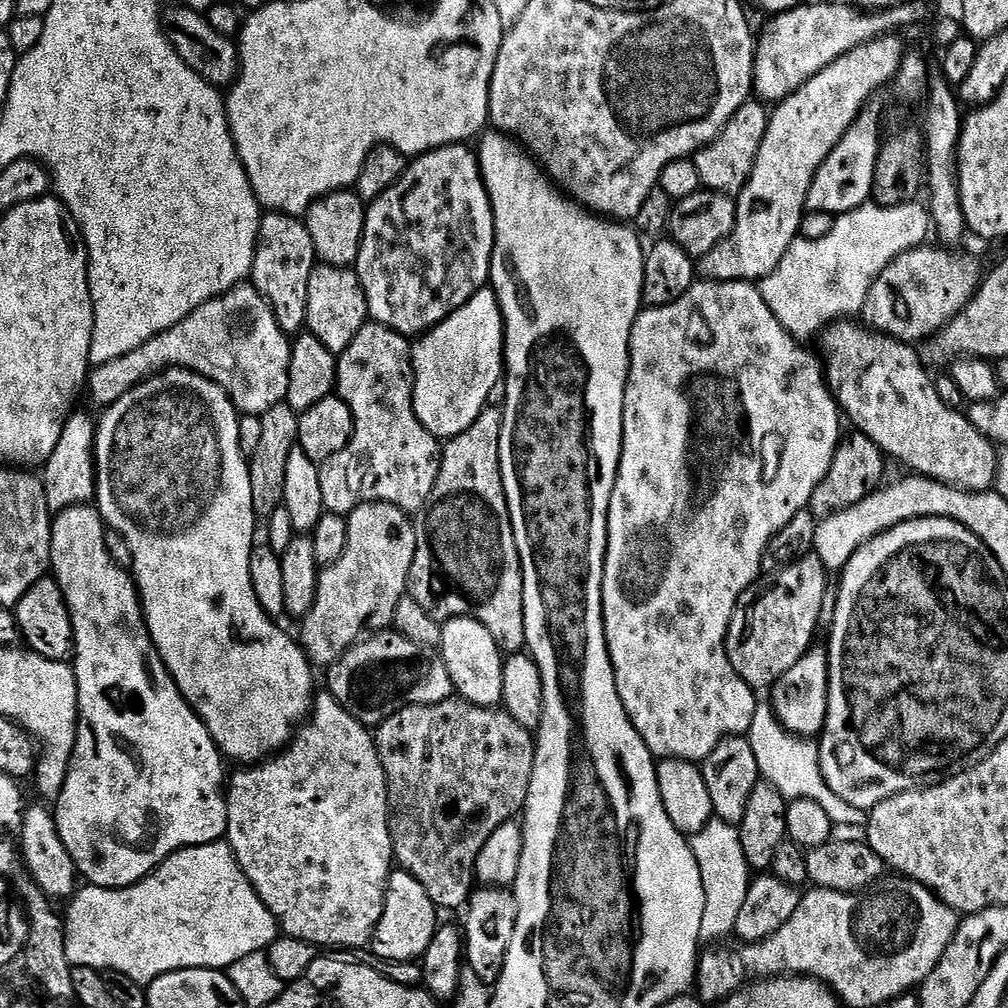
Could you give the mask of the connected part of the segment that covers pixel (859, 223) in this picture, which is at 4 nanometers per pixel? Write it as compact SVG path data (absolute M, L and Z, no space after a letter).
M869 202L852 212L837 216L834 230L830 230L826 238L796 239L790 250L786 250L782 262L778 262L778 266L765 280L759 281L758 287L766 306L770 306L774 318L778 318L780 325L797 340L808 342L812 332L808 328L800 328L800 312L804 316L809 316L814 323L820 324L819 326L834 324L838 320L863 313L870 286L874 286L882 270L886 270L886 266L890 266L890 262L894 262L894 258L898 258L903 252L921 247L927 241L924 240L927 236L930 236L930 213L923 203L913 202L884 208L880 204Z

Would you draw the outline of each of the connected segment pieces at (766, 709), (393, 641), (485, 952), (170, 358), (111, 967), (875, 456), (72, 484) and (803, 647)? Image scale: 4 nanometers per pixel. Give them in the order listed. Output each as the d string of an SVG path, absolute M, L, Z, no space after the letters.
M757 703L754 710L754 722L746 734L750 742L750 750L754 750L754 758L758 762L758 770L761 777L772 787L777 788L784 795L785 800L809 800L818 802L826 814L830 814L833 825L867 825L868 812L858 806L850 806L850 802L838 798L834 790L826 782L820 765L820 746L815 739L796 736L782 726L782 722L776 716L771 703Z
M394 630L361 639L327 672L327 691L365 726L379 726L406 706L437 704L454 696L450 670L446 670L443 656L410 642Z
M481 887L473 891L472 898L466 905L467 912L468 921L462 924L467 967L472 968L474 974L478 974L478 978L482 978L485 984L495 985L504 969L510 938L514 938L514 926L518 922L518 902L515 891L506 888Z
M241 286L198 306L182 322L150 338L138 350L130 350L114 362L95 365L86 392L92 395L97 409L103 410L151 376L159 376L167 368L185 368L222 386L237 412L261 417L271 407L285 403L291 357L289 333L278 326L266 297L254 287Z
M227 842L179 848L146 878L125 888L81 887L68 906L64 916L64 933L72 967L125 975L143 986L174 970L227 970L234 962L242 962L242 958L250 958L250 954L267 950L282 932L274 914L264 905L241 870L234 850Z
M853 431L851 435L845 435L841 439L826 478L822 478L808 503L807 511L813 512L817 521L830 518L842 510L850 510L850 506L862 502L862 498L866 498L885 483L886 457L882 449L862 432Z
M81 410L73 411L63 426L58 446L42 468L47 508L55 514L67 508L79 507L91 503L96 496L96 420Z
M813 554L802 558L794 566L783 568L781 572L769 575L747 588L736 604L736 612L727 632L727 657L734 670L753 690L771 689L797 662L813 647L816 628L821 627L822 602L830 594L828 588L830 573L819 558Z

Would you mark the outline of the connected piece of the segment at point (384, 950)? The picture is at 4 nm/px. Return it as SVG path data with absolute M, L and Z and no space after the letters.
M393 871L388 879L388 893L384 895L382 918L372 935L370 952L383 962L416 962L423 957L438 929L438 909L430 894L410 873Z

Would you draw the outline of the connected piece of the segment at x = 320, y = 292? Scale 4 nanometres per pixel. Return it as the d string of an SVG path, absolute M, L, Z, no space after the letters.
M317 263L316 269L310 274L307 331L318 338L326 350L339 354L350 346L350 342L354 342L354 338L358 338L358 330L362 330L369 320L368 299L355 271Z

